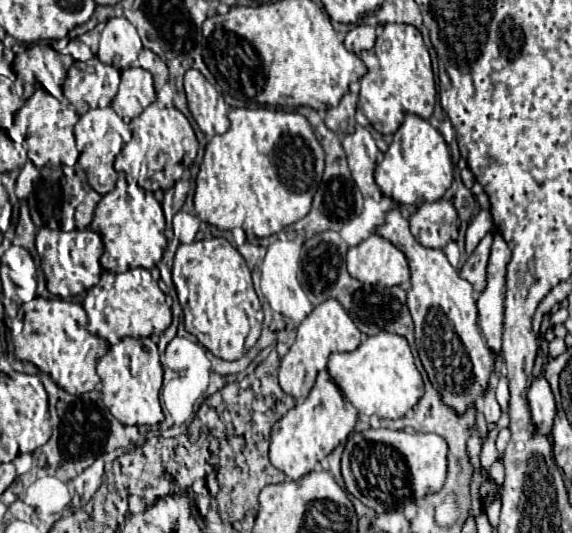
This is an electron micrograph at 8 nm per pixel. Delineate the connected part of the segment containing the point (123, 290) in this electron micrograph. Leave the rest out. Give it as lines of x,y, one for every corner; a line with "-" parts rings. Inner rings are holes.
130,269
120,275
102,273
100,283
86,291
82,306
88,317
88,331
112,345
126,337
151,339
152,331
162,333
172,322
171,308
166,305
164,293
148,269

